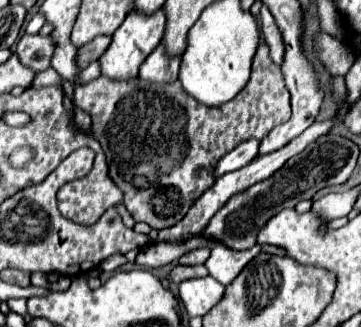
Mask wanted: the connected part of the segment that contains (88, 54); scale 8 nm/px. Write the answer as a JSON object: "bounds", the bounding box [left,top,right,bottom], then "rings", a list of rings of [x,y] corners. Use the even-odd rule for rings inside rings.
{"bounds":[76,35,112,69],"rings":[[[100,35],[100,37],[92,39],[90,43],[82,45],[82,47],[78,49],[78,57],[76,57],[76,59],[78,59],[78,65],[84,69],[84,67],[88,67],[92,61],[98,61],[98,57],[108,49],[110,41],[112,41],[110,35]]]}

